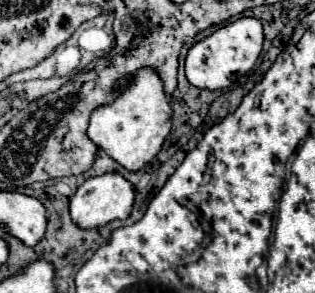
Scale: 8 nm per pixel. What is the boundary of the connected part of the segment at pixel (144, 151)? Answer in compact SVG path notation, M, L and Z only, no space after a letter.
M148 66L124 78L116 92L118 98L114 102L102 104L90 114L88 136L98 148L102 148L124 168L140 170L162 150L162 144L170 134L174 112L170 106L170 96L164 92L164 82L160 74Z

